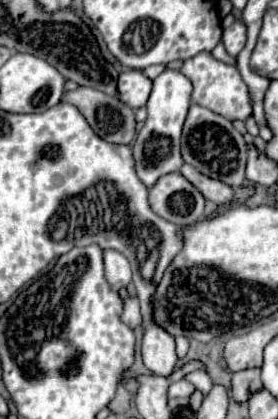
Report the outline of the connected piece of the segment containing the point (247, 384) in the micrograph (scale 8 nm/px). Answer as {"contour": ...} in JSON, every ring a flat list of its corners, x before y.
{"contour":[[248,368,248,370,240,370,234,372,232,376,232,396,238,402,248,400,250,394,258,392,262,388,262,380,260,380,260,368]]}

